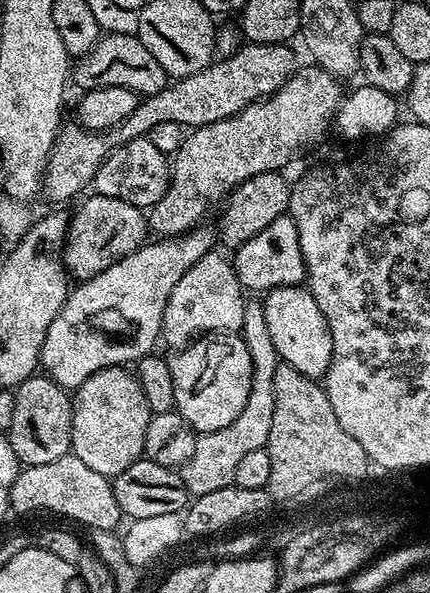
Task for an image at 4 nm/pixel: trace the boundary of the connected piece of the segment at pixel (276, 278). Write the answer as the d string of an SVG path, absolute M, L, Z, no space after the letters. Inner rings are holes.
M289 214L282 215L270 222L266 229L250 238L233 253L234 273L243 289L265 294L271 288L298 286L306 279L306 267L300 250L300 238L296 222Z

